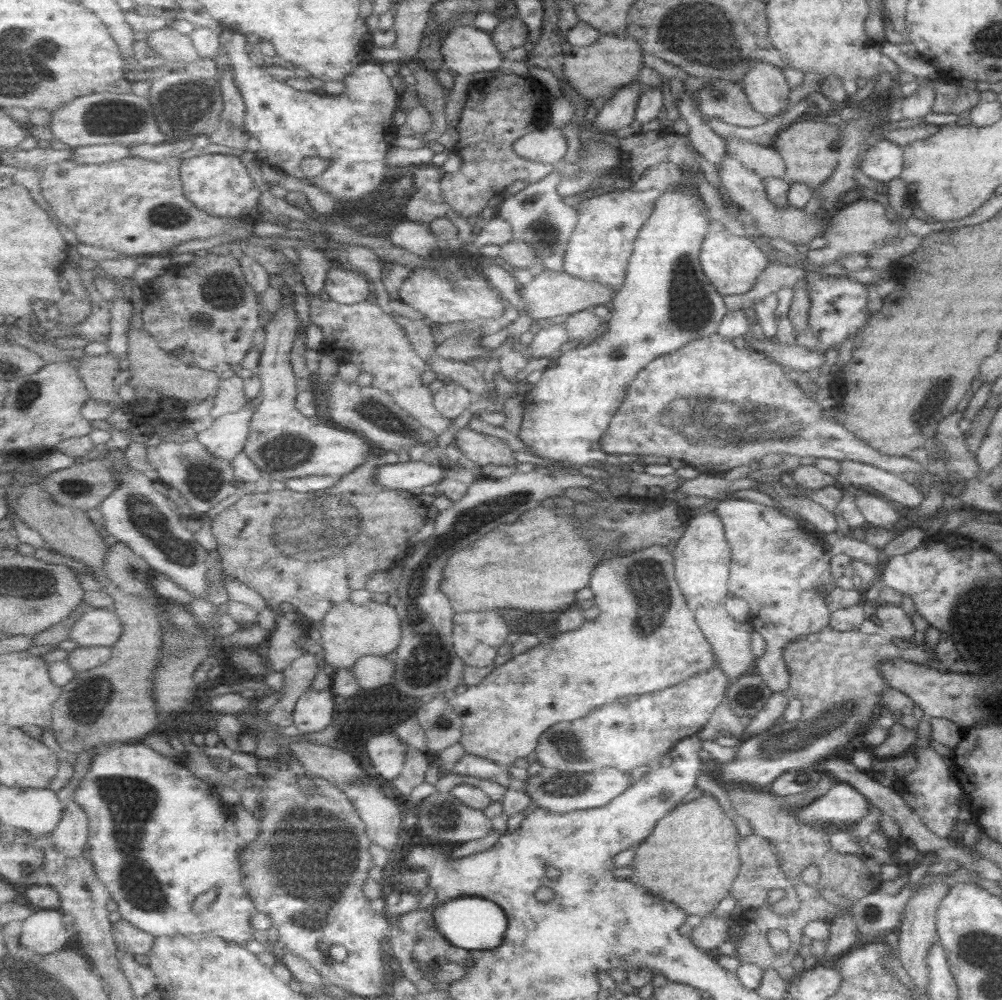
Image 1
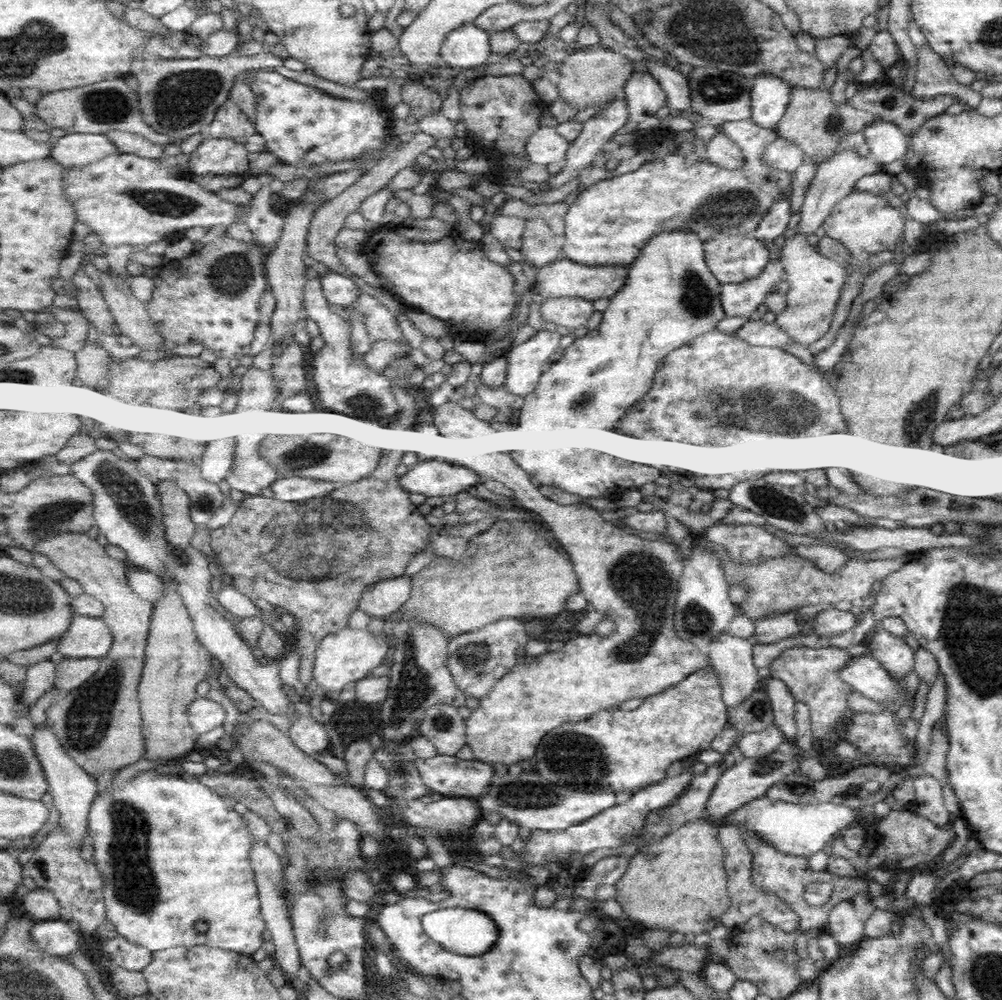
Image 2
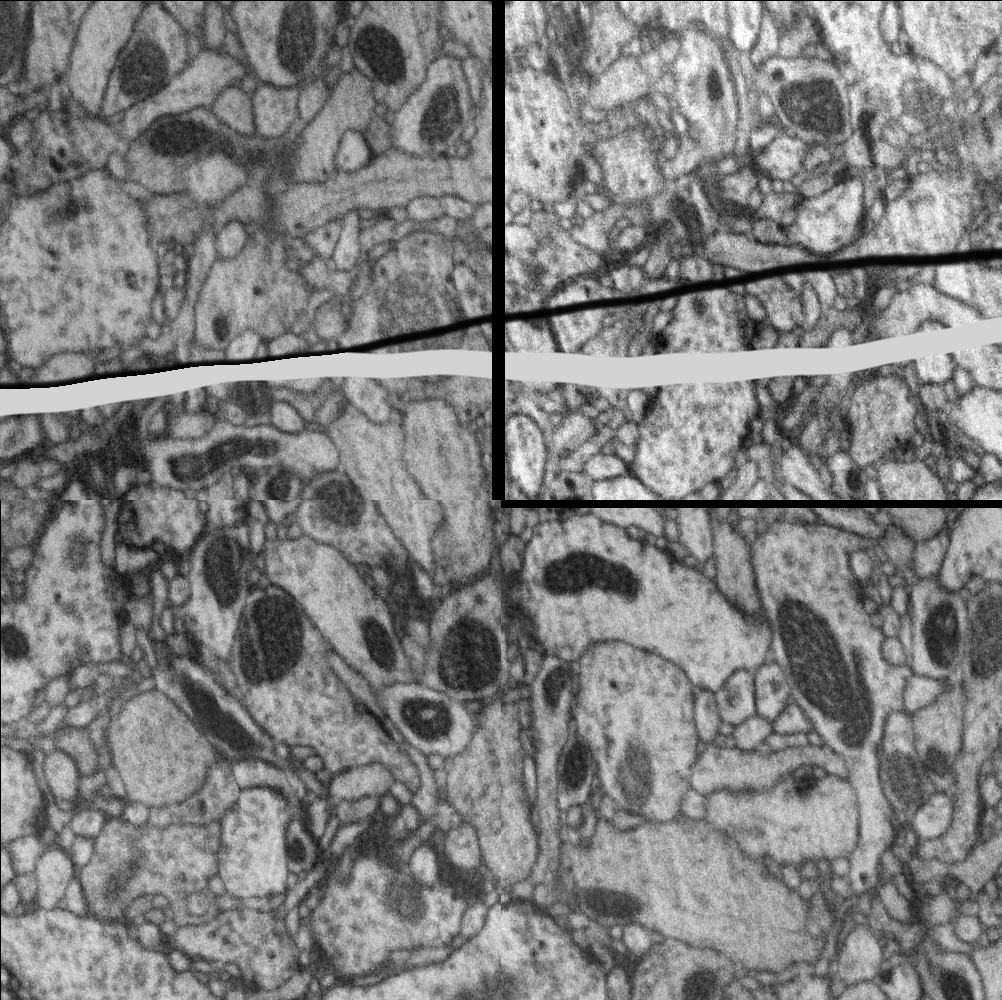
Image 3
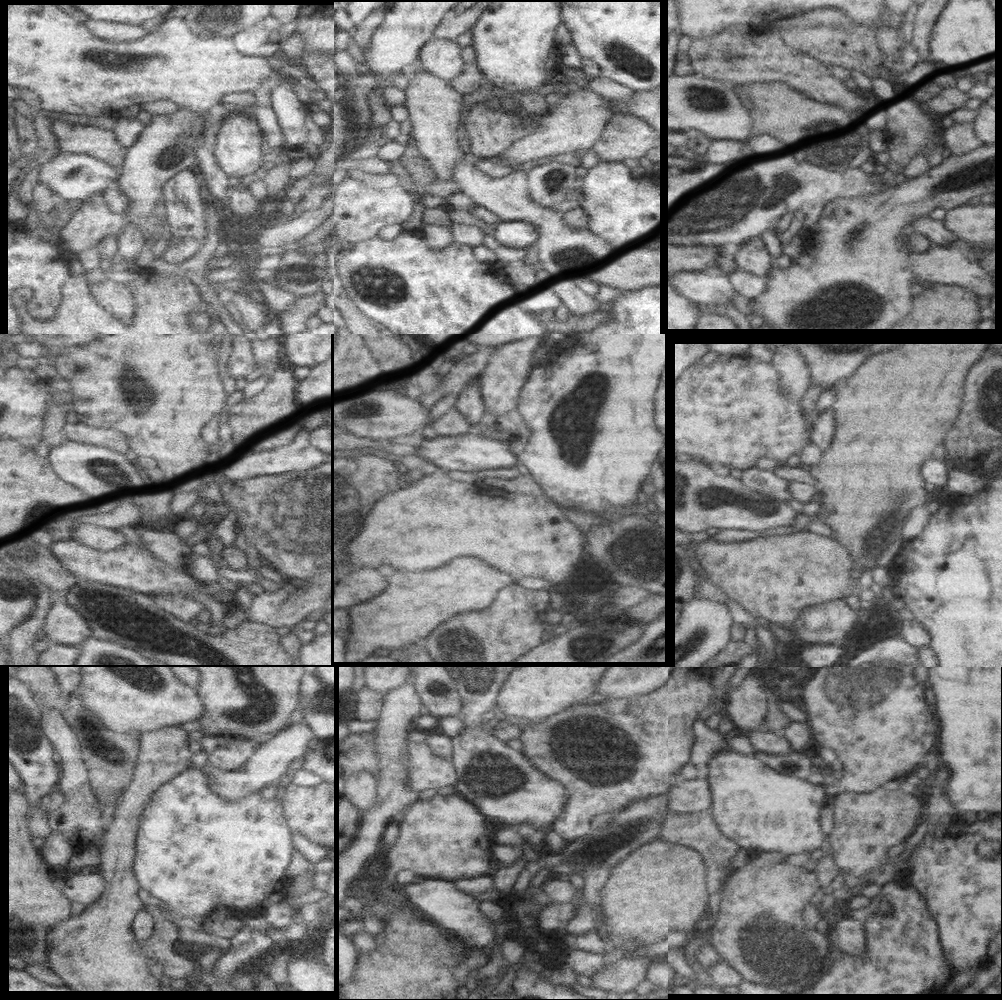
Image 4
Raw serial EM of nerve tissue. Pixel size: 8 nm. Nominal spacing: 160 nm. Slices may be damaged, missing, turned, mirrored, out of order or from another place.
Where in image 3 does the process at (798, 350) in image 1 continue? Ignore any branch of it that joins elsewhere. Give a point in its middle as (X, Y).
(706, 722)

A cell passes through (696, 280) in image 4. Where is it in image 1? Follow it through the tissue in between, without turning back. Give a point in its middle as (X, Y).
(775, 276)

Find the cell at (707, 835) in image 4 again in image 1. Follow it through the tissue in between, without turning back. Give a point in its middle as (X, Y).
(760, 872)

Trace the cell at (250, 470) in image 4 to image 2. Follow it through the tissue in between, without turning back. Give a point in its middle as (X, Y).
(295, 490)

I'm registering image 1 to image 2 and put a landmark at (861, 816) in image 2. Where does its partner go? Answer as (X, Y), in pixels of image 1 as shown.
(862, 801)

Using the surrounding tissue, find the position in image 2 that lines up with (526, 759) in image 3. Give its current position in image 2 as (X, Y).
(747, 541)

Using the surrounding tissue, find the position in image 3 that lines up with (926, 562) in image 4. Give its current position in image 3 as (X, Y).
(536, 936)

